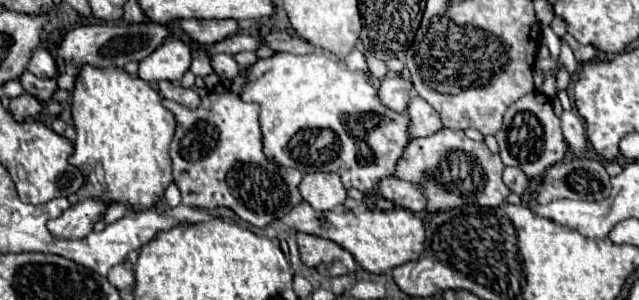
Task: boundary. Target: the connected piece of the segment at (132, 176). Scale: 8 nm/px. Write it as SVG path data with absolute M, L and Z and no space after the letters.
M80 67L72 93L72 119L76 127L74 153L70 163L86 177L90 195L106 199L108 205L126 203L128 207L152 207L172 183L172 161L168 155L174 137L174 113L162 105L160 93L140 77L132 77L120 67Z

